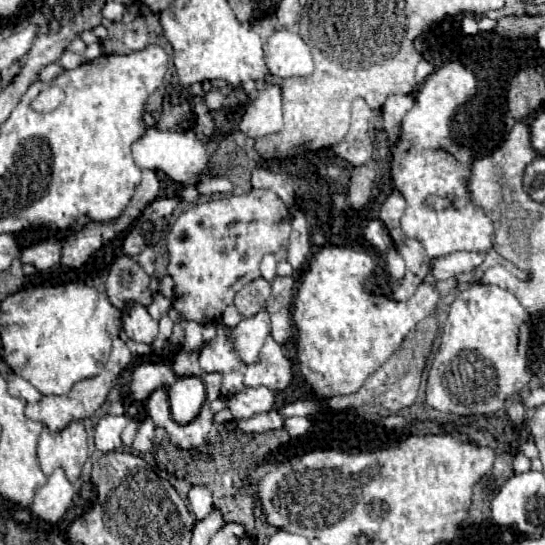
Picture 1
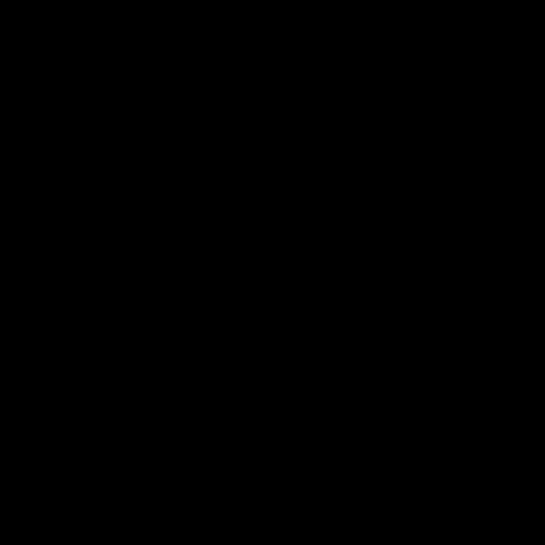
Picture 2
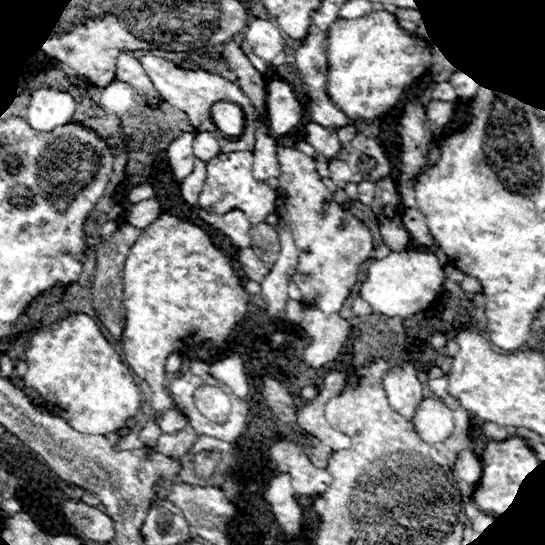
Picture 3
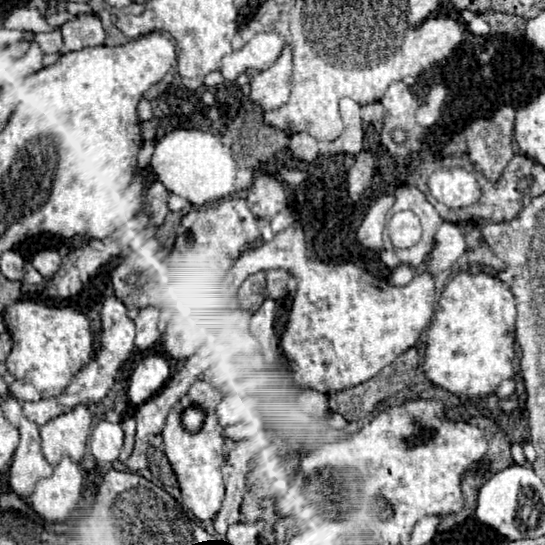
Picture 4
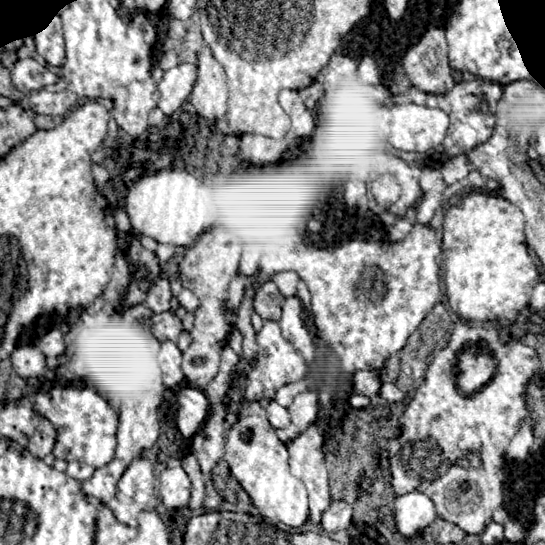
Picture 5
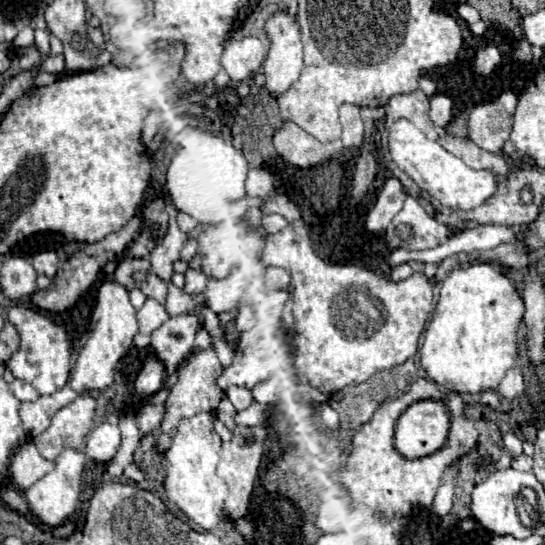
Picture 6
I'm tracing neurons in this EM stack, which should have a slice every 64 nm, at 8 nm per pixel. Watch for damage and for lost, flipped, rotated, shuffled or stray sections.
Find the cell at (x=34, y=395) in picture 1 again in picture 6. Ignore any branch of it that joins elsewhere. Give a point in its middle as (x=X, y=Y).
(x=23, y=391)

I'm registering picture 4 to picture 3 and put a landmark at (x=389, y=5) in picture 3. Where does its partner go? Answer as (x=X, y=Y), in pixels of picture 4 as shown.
(x=1, y=370)

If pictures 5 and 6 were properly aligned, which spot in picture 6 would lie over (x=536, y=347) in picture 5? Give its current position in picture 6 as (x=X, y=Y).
(x=486, y=432)

